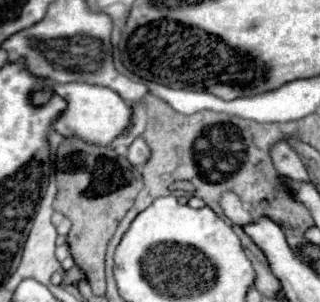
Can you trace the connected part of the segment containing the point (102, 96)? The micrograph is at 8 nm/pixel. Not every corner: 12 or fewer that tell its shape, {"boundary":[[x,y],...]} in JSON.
{"boundary":[[74,81],[30,93],[68,103],[52,129],[110,145],[130,127],[130,105],[112,89]]}

